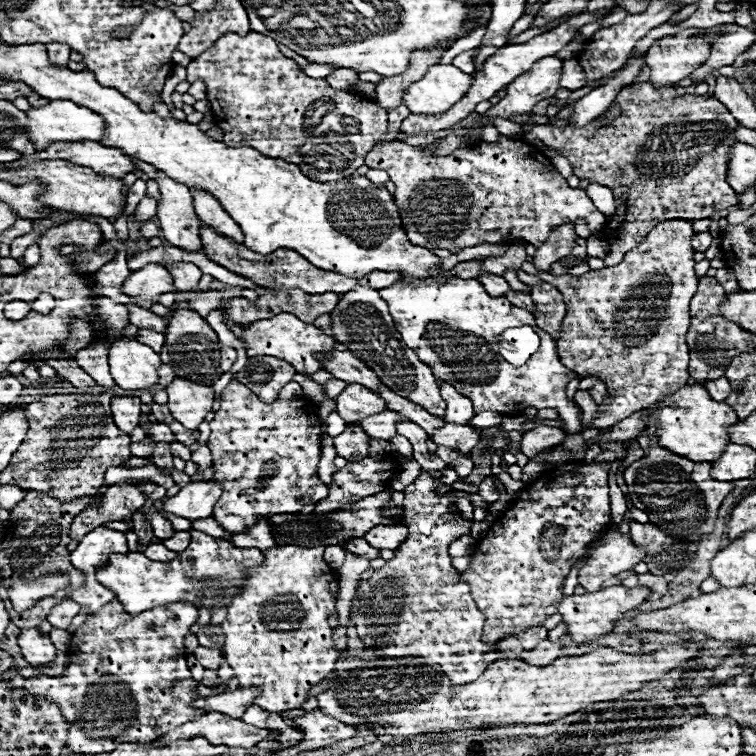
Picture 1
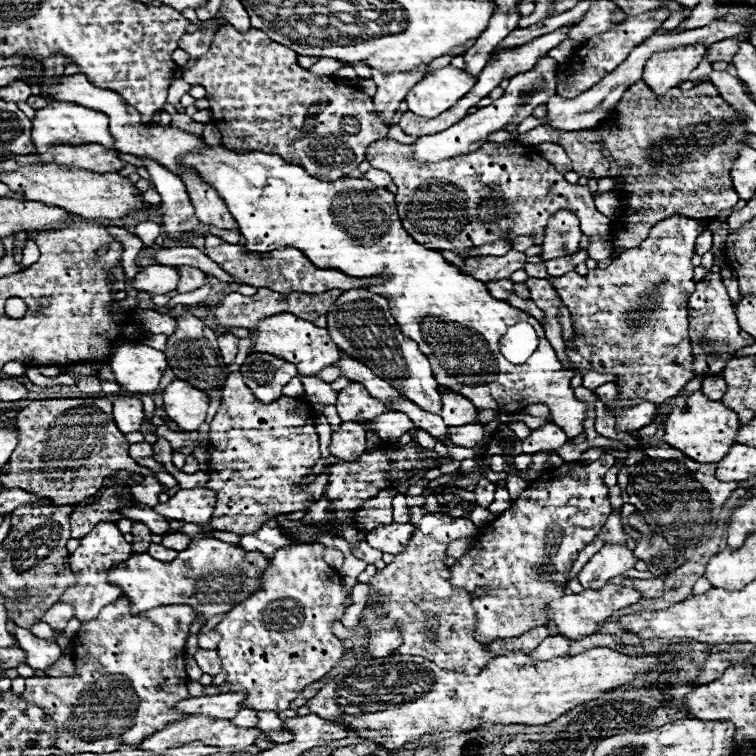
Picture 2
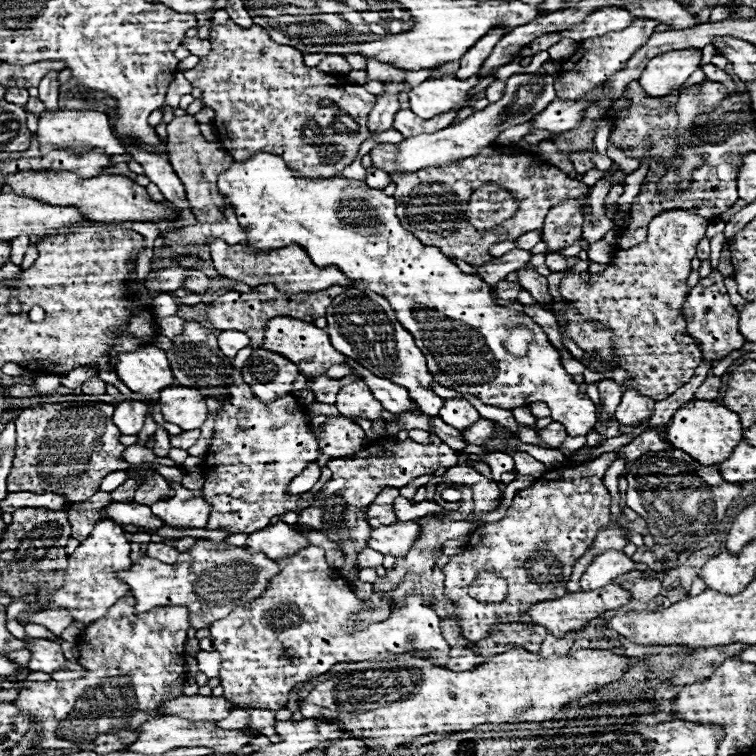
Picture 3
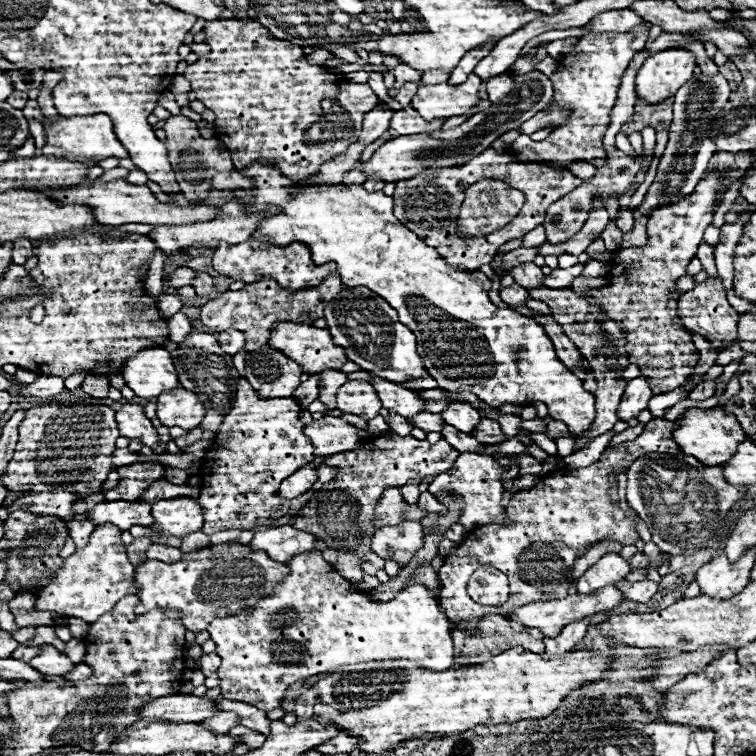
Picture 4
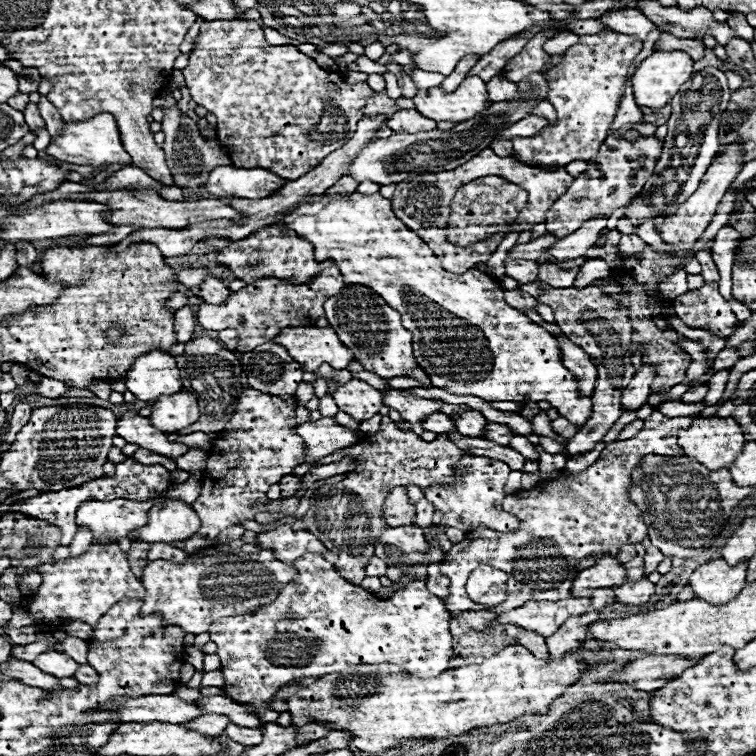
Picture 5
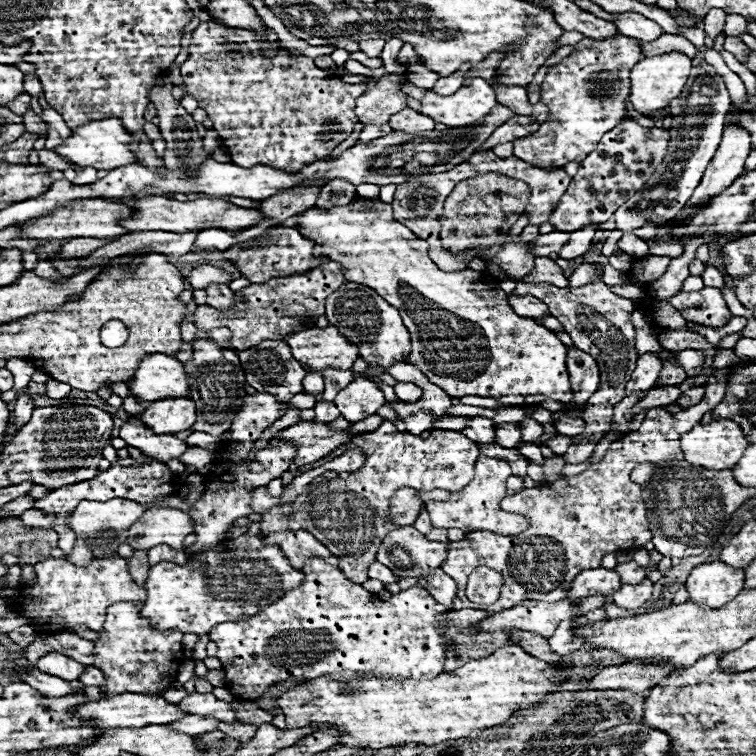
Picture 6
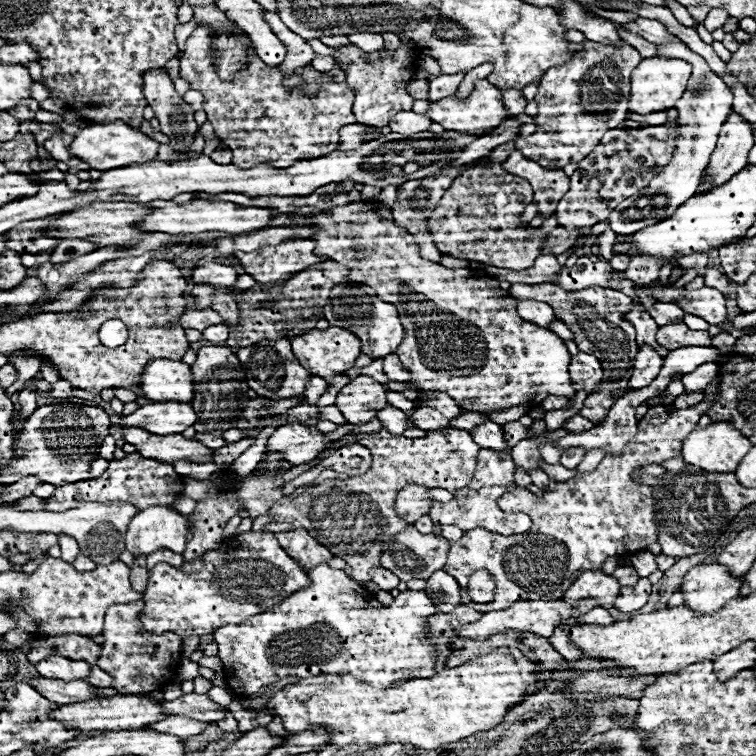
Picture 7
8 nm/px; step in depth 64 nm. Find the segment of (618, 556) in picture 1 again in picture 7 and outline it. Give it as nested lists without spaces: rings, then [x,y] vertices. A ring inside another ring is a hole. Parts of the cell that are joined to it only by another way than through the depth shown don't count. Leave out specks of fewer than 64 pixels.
[[[596,570],[596,572],[580,574],[578,580],[562,596],[562,602],[578,602],[580,598],[596,598],[600,600],[600,606],[608,608],[612,606],[612,600],[616,598],[616,594],[620,594],[618,582],[612,576]]]

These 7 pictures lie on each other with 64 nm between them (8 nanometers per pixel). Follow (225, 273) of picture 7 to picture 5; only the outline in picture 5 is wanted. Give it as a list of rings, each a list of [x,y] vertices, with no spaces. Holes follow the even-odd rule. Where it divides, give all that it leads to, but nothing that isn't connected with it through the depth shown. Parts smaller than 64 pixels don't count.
[[[186,268],[186,270],[178,272],[176,280],[180,284],[192,288],[192,286],[202,286],[202,282],[204,282],[206,276],[212,276],[212,272],[208,268]]]

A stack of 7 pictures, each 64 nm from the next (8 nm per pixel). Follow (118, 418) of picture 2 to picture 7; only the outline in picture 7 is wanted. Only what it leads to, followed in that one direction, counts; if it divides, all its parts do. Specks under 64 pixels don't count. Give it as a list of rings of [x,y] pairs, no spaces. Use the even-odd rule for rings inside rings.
[[[124,428],[124,440],[144,456],[160,462],[198,462],[198,464],[208,464],[214,462],[214,450],[206,448],[202,442],[184,438],[182,434],[168,434],[168,436],[158,436],[158,434],[148,434],[146,430],[138,428]]]

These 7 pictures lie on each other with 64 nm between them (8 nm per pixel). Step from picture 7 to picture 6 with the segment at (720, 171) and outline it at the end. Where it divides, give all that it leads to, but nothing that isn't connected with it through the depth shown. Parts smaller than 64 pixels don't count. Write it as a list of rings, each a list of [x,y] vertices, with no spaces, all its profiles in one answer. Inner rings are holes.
[[[728,124],[722,134],[722,142],[708,164],[708,170],[704,172],[704,178],[700,180],[700,186],[694,190],[692,198],[688,200],[688,206],[678,214],[680,218],[688,216],[692,208],[708,202],[708,198],[714,198],[720,194],[720,190],[728,188],[742,172],[744,162],[752,150],[750,134],[738,124]]]

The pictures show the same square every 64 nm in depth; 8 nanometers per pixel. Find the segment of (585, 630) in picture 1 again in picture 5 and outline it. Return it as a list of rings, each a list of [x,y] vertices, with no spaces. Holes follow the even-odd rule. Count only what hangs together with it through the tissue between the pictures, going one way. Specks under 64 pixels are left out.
[[[610,588],[596,590],[592,598],[566,598],[560,602],[526,602],[524,606],[498,614],[492,624],[516,624],[524,630],[542,634],[544,638],[552,636],[566,618],[582,616],[594,610],[602,610],[608,604],[614,604],[614,592]]]

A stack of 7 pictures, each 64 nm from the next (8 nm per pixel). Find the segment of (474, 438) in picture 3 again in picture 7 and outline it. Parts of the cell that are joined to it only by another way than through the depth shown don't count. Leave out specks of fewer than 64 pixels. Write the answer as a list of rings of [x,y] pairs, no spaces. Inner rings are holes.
[[[522,416],[522,418],[516,420],[516,422],[508,422],[508,424],[504,424],[506,442],[508,442],[510,446],[516,446],[520,440],[524,440],[524,438],[528,436],[528,430],[530,430],[532,422],[534,422],[534,420],[532,420],[530,416]]]

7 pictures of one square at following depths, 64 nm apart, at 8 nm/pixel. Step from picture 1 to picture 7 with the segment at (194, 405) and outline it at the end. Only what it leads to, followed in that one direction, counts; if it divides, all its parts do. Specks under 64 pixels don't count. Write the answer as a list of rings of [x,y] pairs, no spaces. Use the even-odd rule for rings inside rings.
[[[152,402],[140,406],[130,416],[122,416],[122,428],[142,428],[152,434],[180,434],[196,422],[196,414],[186,402]]]

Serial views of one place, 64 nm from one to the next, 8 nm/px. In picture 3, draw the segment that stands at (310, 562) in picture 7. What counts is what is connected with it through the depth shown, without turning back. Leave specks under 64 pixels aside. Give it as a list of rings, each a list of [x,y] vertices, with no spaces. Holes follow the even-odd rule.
[[[276,522],[274,526],[266,526],[264,530],[252,532],[246,542],[246,550],[250,550],[252,554],[264,552],[268,558],[280,560],[288,554],[304,550],[308,544],[310,542],[306,532],[294,530],[290,524],[284,522]]]

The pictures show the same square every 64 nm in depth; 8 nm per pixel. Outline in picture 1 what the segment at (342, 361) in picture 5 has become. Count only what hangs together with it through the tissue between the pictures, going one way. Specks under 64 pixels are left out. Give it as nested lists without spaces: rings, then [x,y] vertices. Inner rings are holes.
[[[286,312],[272,316],[268,320],[254,322],[252,326],[246,326],[240,340],[248,344],[248,356],[274,356],[274,358],[286,360],[300,374],[314,374],[322,370],[324,360],[320,360],[318,356],[330,358],[330,352],[336,346],[334,338],[328,336],[324,330],[316,328],[314,324],[300,322],[294,314],[286,314]]]

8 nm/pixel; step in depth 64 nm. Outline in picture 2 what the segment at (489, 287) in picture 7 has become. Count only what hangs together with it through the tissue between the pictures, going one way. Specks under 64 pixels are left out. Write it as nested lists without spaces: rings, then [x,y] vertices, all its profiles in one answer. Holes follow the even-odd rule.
[[[84,74],[74,76],[62,76],[58,84],[48,90],[56,100],[68,100],[76,102],[80,106],[104,112],[110,118],[110,134],[114,136],[116,150],[124,154],[134,156],[146,156],[174,174],[180,174],[178,160],[184,158],[186,166],[192,166],[208,184],[212,184],[218,194],[224,198],[230,214],[240,226],[240,232],[246,238],[246,248],[252,252],[272,252],[280,246],[294,246],[302,250],[310,262],[318,268],[336,268],[352,278],[374,278],[374,276],[388,276],[380,286],[370,286],[372,292],[384,296],[390,304],[390,312],[396,318],[400,330],[406,338],[414,340],[422,354],[430,360],[434,378],[440,386],[450,388],[452,392],[458,392],[462,386],[468,386],[468,400],[474,402],[478,410],[504,410],[504,412],[518,412],[530,404],[548,404],[552,412],[552,422],[558,424],[568,438],[576,438],[584,432],[584,420],[588,412],[588,404],[576,400],[574,388],[570,386],[572,372],[564,370],[560,360],[556,358],[554,348],[544,336],[544,328],[536,318],[530,314],[510,306],[504,300],[496,300],[490,296],[484,282],[462,274],[456,266],[444,260],[440,250],[424,248],[420,246],[408,232],[402,228],[400,218],[396,214],[396,202],[394,194],[390,194],[386,188],[372,186],[366,178],[338,178],[334,182],[324,182],[318,178],[308,176],[300,166],[284,162],[276,154],[264,154],[264,152],[248,152],[248,154],[236,154],[232,150],[226,150],[224,146],[208,146],[204,140],[196,138],[194,134],[188,134],[184,130],[176,130],[172,126],[160,128],[158,124],[144,126],[140,122],[140,114],[126,106],[126,102],[112,90],[96,88],[92,86]],[[518,322],[528,322],[538,332],[540,344],[534,350],[534,354],[524,364],[510,364],[502,352],[500,352],[500,338],[506,334],[506,330]],[[472,386],[484,386],[484,396],[476,396]]]

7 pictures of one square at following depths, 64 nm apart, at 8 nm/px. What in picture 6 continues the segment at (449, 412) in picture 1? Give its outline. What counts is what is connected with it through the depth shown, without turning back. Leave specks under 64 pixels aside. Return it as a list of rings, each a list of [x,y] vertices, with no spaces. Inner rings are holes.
[[[482,416],[472,418],[462,432],[474,442],[496,444],[496,428],[494,428],[494,422],[488,418],[482,418]]]

